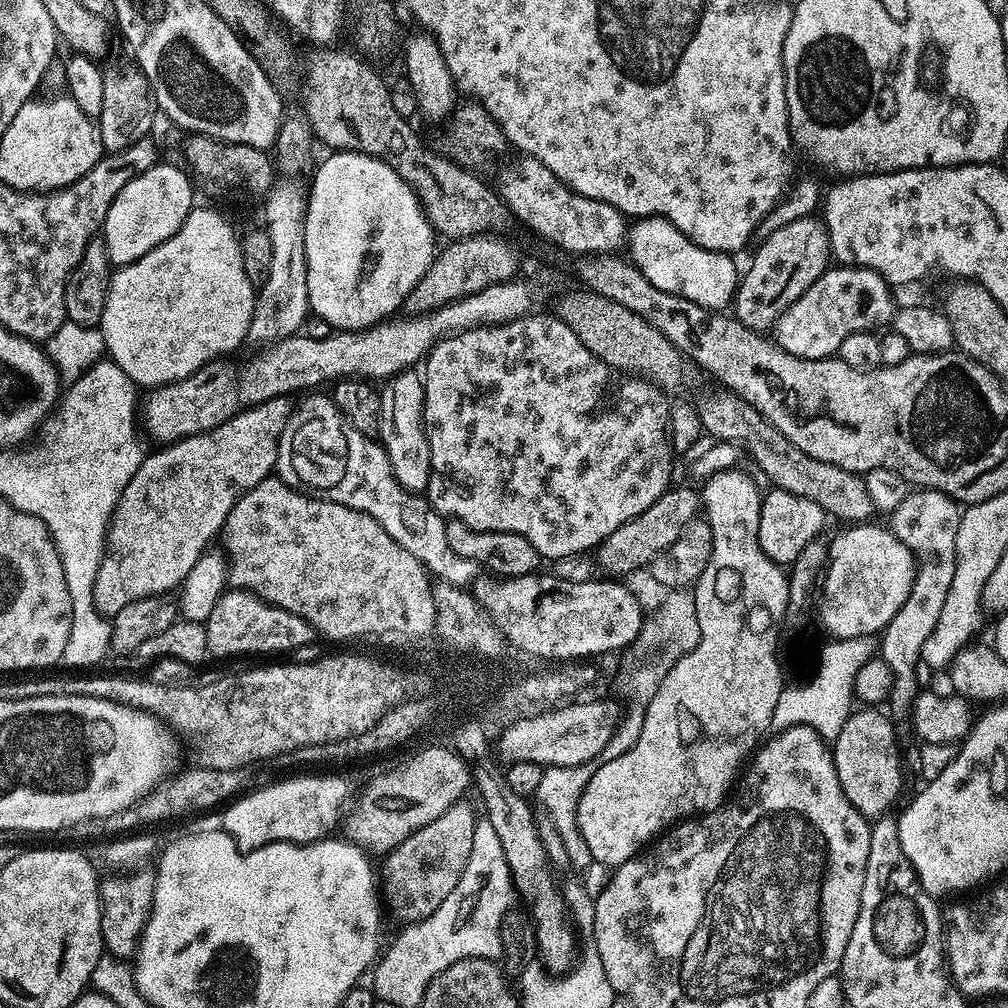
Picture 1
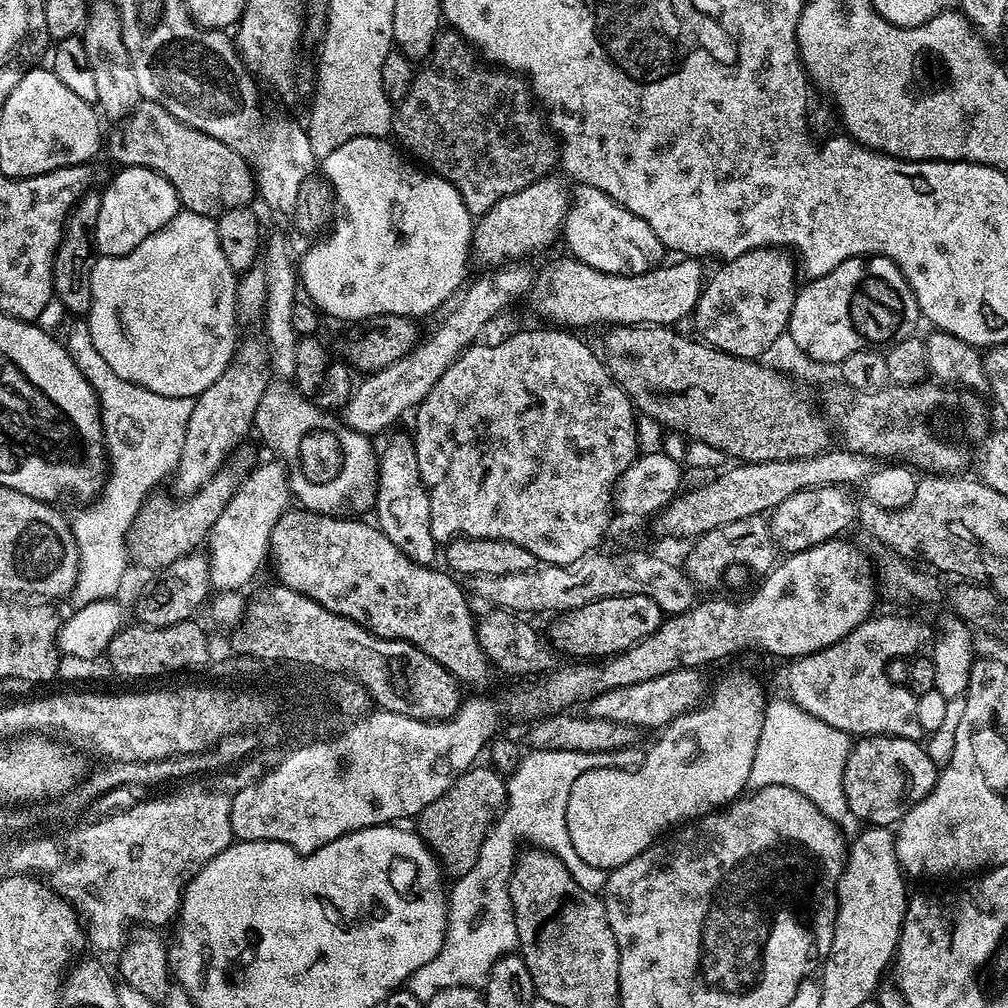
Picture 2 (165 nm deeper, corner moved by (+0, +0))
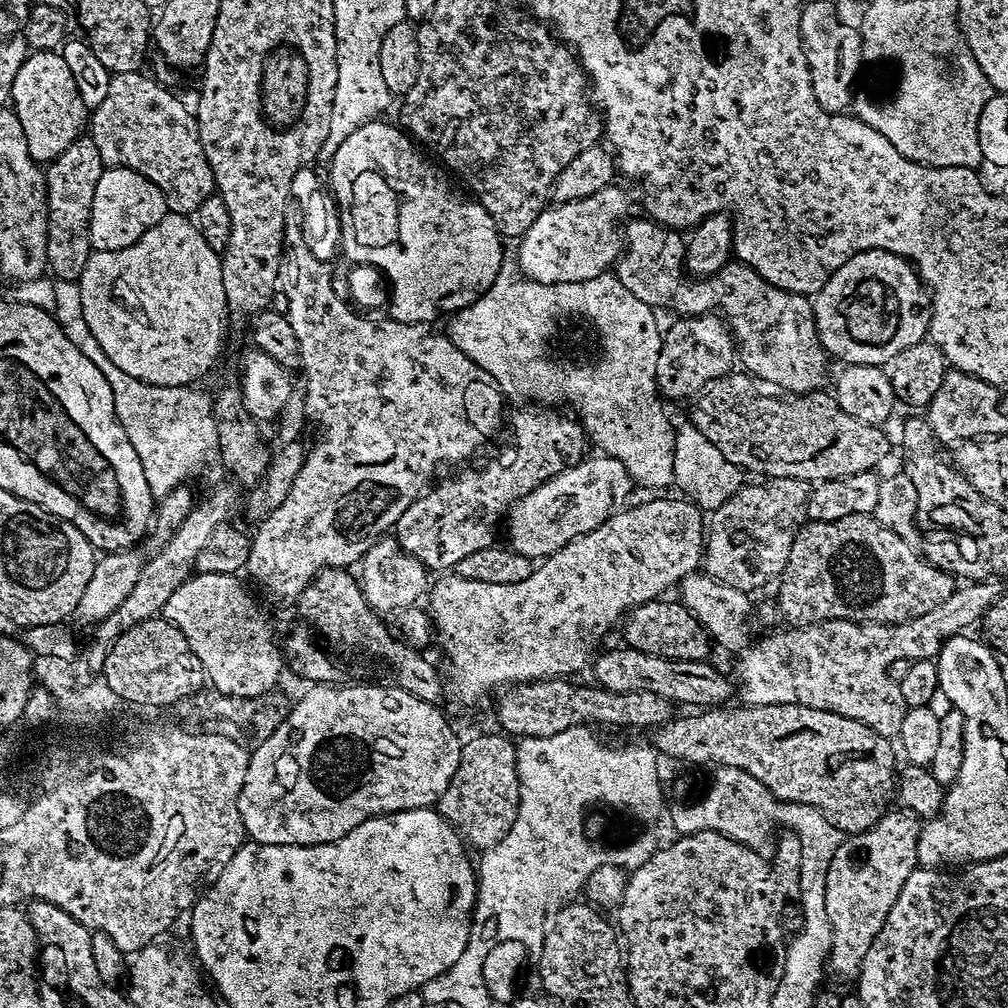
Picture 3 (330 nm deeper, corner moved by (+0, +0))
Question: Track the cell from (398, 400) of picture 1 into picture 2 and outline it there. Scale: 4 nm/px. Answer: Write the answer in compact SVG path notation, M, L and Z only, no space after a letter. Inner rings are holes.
M396 432L378 452L378 475L376 478L375 523L381 532L398 546L416 564L431 565L438 556L438 542L432 537L430 498L418 470L416 441L411 435Z

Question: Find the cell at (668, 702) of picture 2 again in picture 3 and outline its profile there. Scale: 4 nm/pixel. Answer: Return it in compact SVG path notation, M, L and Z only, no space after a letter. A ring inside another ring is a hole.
M972 582L961 590L953 591L952 597L942 606L908 620L905 624L856 624L852 620L822 620L818 624L789 627L789 632L776 632L764 641L753 643L739 653L736 664L735 683L738 696L744 704L770 706L772 703L796 703L798 706L810 706L814 710L830 710L842 714L842 718L854 718L879 736L899 737L902 730L902 718L908 708L902 702L902 690L899 683L888 675L890 662L896 659L896 652L904 652L907 657L912 652L920 652L920 640L912 640L916 632L956 632L963 633L960 624L975 625L982 613L988 608L990 595L983 583Z

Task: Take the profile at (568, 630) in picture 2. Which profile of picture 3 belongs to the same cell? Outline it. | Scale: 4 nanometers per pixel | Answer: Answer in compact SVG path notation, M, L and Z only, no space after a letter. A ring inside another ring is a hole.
M657 598L645 604L637 604L631 609L623 621L623 643L629 648L664 656L666 659L707 661L710 656L710 637L707 629L686 605L681 602L668 605L666 601L667 599Z

